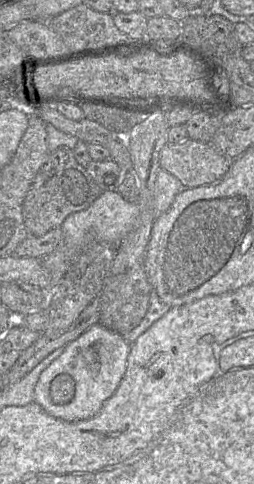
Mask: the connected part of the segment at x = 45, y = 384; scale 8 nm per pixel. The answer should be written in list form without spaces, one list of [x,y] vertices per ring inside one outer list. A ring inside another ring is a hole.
[[[100,323],[92,325],[78,338],[68,343],[57,357],[39,376],[34,389],[33,402],[48,414],[69,422],[92,418],[118,388],[127,367],[131,344],[120,333]]]

